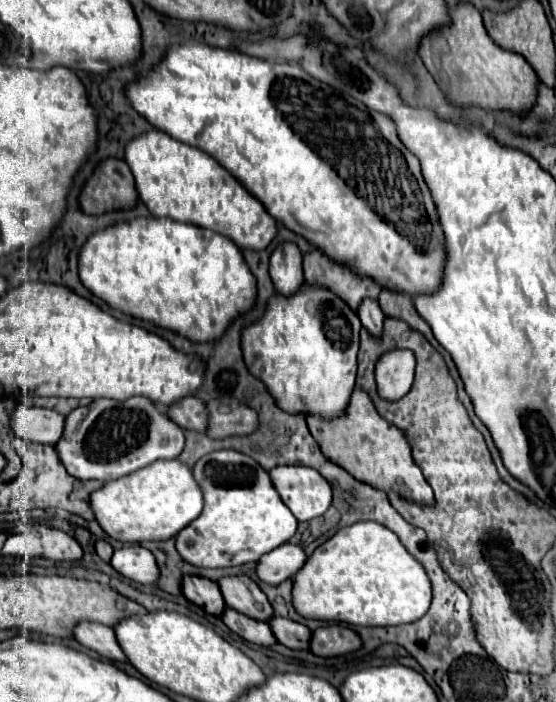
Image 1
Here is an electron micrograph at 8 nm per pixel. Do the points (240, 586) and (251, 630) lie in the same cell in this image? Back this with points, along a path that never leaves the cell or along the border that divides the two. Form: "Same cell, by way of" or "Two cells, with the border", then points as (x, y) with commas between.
Two cells, with the border (225, 606), (232, 607), (232, 609), (235, 609), (236, 611), (238, 611), (238, 613), (243, 613), (244, 615), (251, 617), (252, 619), (268, 622)

